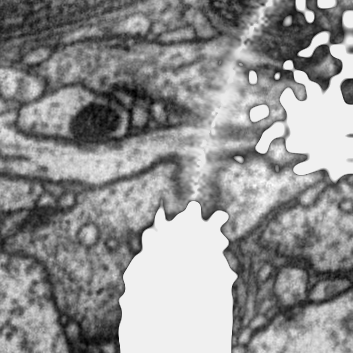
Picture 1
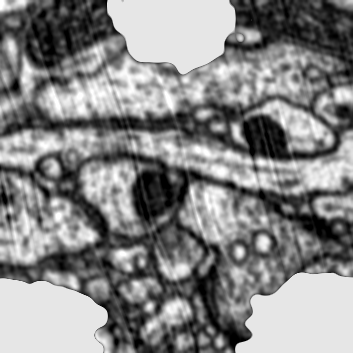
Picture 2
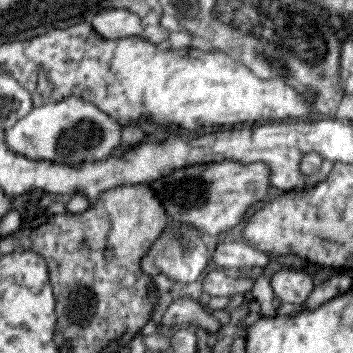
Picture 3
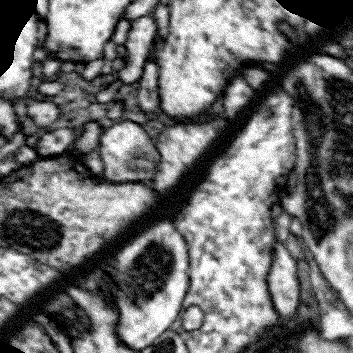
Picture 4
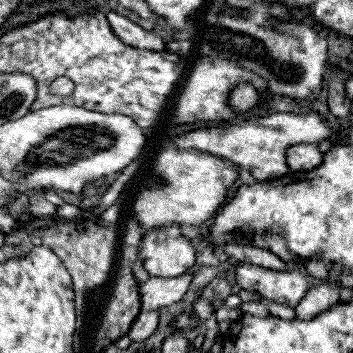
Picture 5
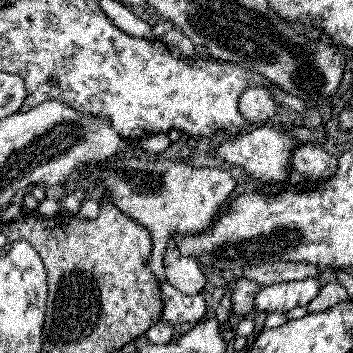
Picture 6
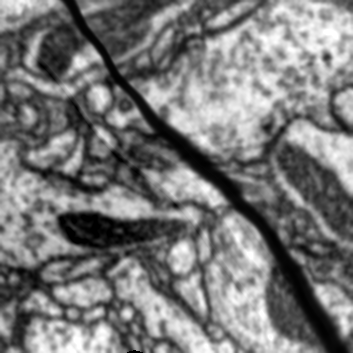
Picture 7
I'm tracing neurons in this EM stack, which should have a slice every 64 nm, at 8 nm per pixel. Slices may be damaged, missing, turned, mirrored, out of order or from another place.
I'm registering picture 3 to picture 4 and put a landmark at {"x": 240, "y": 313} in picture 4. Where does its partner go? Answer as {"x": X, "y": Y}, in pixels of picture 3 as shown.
{"x": 69, "y": 43}

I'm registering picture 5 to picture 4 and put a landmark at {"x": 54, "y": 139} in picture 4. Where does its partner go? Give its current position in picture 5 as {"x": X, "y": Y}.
{"x": 149, "y": 322}

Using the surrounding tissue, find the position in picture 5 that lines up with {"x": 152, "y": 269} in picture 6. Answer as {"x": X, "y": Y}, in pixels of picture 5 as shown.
{"x": 133, "y": 268}

